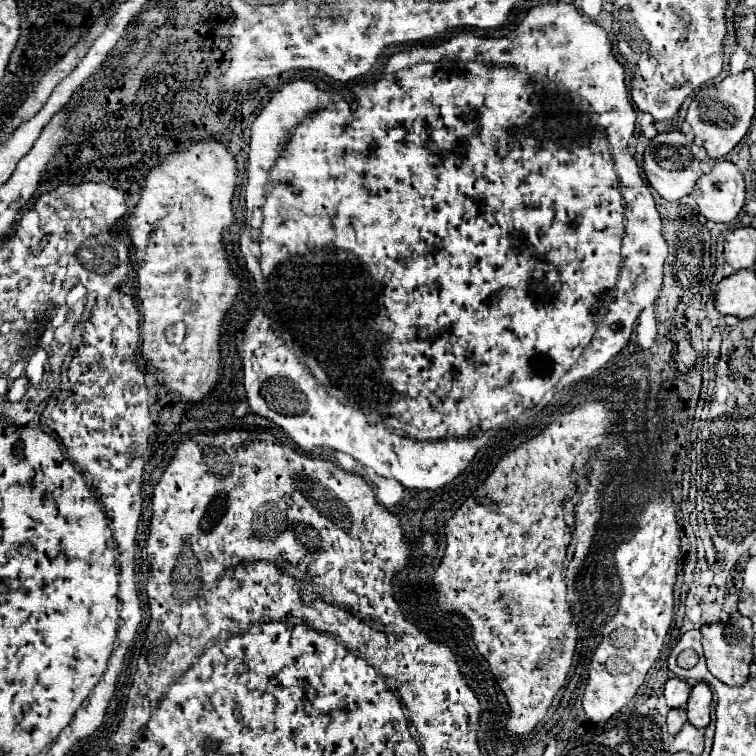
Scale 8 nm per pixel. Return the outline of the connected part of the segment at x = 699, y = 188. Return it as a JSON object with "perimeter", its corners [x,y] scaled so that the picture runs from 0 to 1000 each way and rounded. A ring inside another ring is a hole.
{"perimeter":[[[951,213],[919,245],[925,279],[946,295],[967,295],[985,266],[985,239],[975,218]]]}

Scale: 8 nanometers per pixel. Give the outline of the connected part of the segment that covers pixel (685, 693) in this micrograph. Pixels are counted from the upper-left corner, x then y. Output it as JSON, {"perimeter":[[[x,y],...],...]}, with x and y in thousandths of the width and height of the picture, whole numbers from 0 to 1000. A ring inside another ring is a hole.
{"perimeter":[[[890,896],[880,903],[880,925],[882,925],[882,933],[888,938],[893,935],[906,935],[909,925],[911,925],[911,914],[914,914],[914,906]]]}

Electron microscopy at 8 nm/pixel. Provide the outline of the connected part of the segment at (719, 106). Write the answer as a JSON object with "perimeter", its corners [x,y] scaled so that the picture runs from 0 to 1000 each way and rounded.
{"perimeter":[[[983,94],[978,99],[962,99],[954,110],[935,112],[922,120],[911,136],[911,165],[940,210],[962,205],[988,176],[999,149],[999,99]]]}

